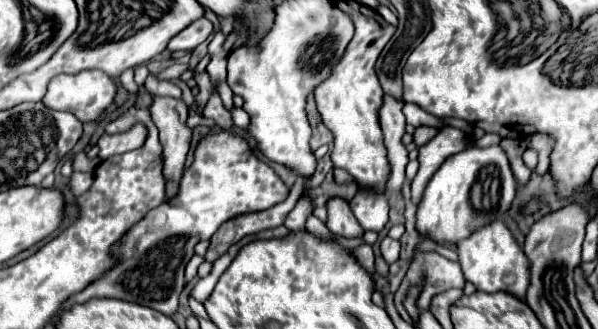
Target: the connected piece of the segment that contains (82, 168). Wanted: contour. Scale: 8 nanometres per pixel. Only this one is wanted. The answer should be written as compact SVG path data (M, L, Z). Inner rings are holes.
M78 152L76 160L74 160L74 170L76 172L94 172L100 162L102 162L102 158L88 158L84 152Z

